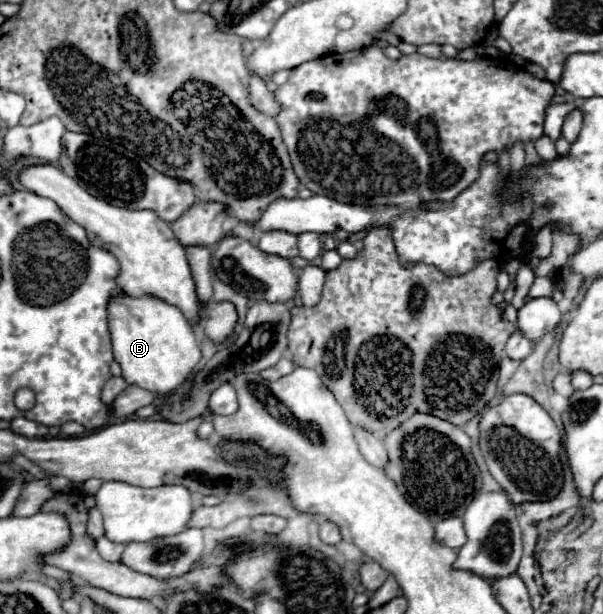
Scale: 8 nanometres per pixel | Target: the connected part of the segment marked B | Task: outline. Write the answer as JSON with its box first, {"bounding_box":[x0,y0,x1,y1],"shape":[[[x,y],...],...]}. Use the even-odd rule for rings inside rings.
{"bounding_box":[108,295,200,395],"shape":[[[114,295],[108,303],[108,329],[114,359],[120,363],[126,383],[140,385],[156,395],[168,395],[182,387],[200,361],[200,343],[192,325],[180,309],[158,297]]]}

